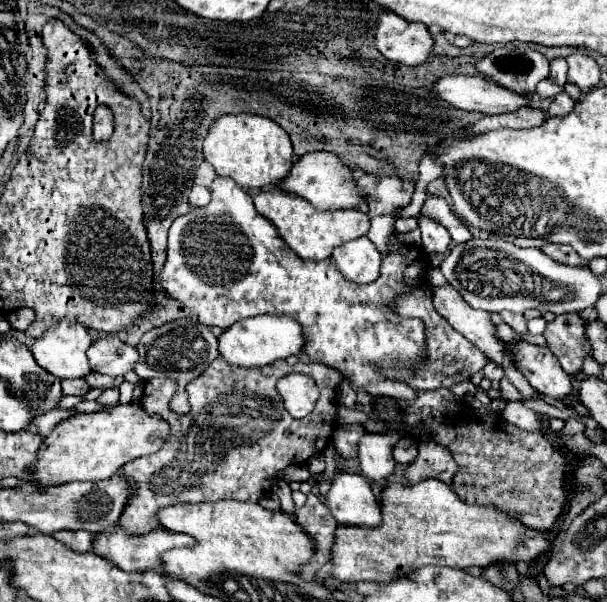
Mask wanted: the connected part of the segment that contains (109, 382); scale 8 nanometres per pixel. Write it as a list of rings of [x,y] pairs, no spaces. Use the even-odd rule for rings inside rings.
[[[90,373],[86,377],[86,383],[90,389],[108,389],[108,387],[120,387],[122,379],[120,377],[108,377],[108,375],[98,375],[98,373]]]

